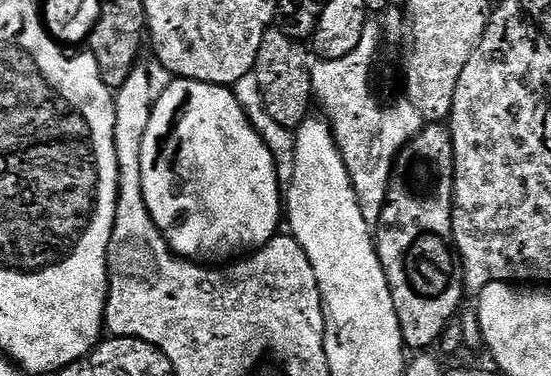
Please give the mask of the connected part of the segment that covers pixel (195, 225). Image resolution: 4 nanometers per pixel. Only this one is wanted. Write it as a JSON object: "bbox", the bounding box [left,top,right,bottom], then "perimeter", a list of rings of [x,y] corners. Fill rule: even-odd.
{"bbox":[140,78,282,264],"perimeter":[[[173,78],[172,83],[155,99],[150,124],[142,140],[140,159],[142,160],[142,192],[146,200],[146,208],[150,208],[150,216],[162,232],[162,236],[168,241],[168,247],[172,249],[173,254],[197,264],[228,264],[241,256],[261,250],[271,238],[277,237],[279,230],[276,229],[282,226],[282,180],[276,171],[276,161],[270,148],[266,148],[262,136],[258,136],[258,132],[250,124],[242,104],[238,104],[235,93],[229,87],[206,84],[189,78]]]}

